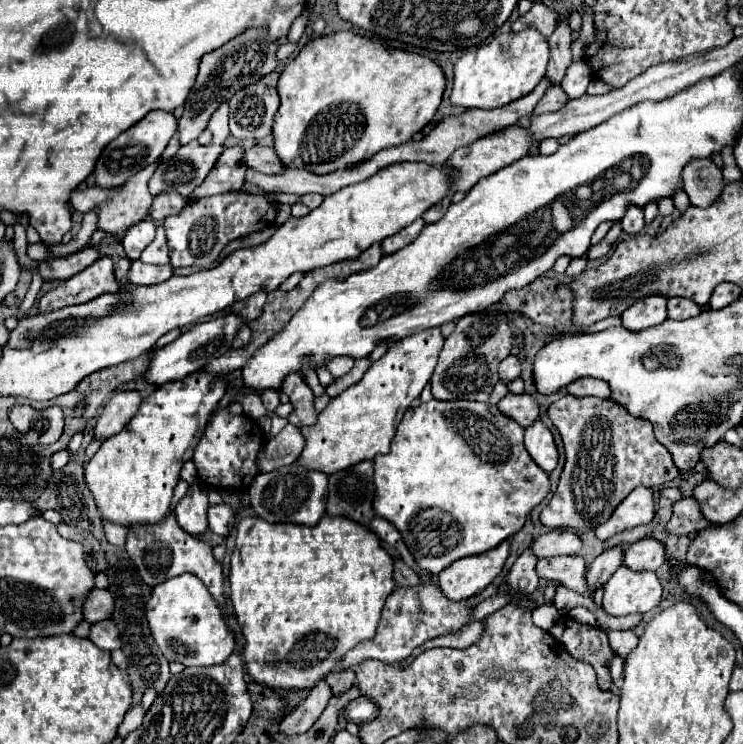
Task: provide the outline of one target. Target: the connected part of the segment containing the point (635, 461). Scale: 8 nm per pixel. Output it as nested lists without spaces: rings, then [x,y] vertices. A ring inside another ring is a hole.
[[[567,394],[555,404],[551,404],[549,418],[553,420],[553,424],[557,426],[563,438],[567,460],[565,460],[565,468],[563,468],[557,492],[541,512],[541,524],[547,528],[573,528],[579,534],[589,532],[589,528],[595,528],[605,520],[609,520],[613,510],[633,488],[663,486],[665,482],[671,482],[673,478],[679,476],[679,470],[673,466],[673,458],[669,450],[665,450],[665,446],[661,446],[655,440],[651,422],[631,416],[621,404],[613,400],[573,398],[571,394]]]

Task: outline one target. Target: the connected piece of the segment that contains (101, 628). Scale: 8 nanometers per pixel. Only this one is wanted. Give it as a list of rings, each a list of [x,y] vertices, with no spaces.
[[[111,620],[105,622],[97,622],[91,626],[91,642],[95,642],[101,650],[117,650],[121,648],[121,640],[119,640],[119,630]]]

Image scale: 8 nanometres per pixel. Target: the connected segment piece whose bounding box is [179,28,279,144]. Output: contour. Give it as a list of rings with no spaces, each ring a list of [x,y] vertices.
[[[249,28],[239,36],[235,36],[233,40],[229,40],[225,46],[207,52],[201,58],[197,80],[191,88],[189,98],[185,100],[183,106],[185,110],[179,118],[179,144],[189,144],[191,140],[195,140],[207,128],[209,118],[213,116],[213,112],[219,108],[221,102],[227,102],[237,90],[255,84],[263,76],[271,74],[279,64],[275,52],[277,52],[277,42],[267,38],[265,28]]]

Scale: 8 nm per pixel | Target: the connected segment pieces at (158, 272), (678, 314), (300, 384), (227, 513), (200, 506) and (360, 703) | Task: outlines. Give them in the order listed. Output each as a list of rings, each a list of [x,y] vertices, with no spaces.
[[[133,262],[131,270],[129,270],[129,282],[133,284],[143,284],[143,286],[151,286],[151,284],[159,284],[165,282],[173,276],[173,266],[165,264],[165,266],[149,266],[143,262]]]
[[[669,298],[667,310],[669,310],[669,318],[673,318],[673,320],[687,320],[687,318],[701,314],[701,306],[697,306],[693,300],[685,300],[685,298]]]
[[[289,374],[281,390],[289,396],[293,406],[289,422],[295,426],[313,426],[317,422],[317,410],[313,406],[315,396],[311,388],[305,384],[305,380],[299,374]]]
[[[217,504],[209,508],[209,528],[219,536],[229,536],[235,526],[235,512],[227,504]]]
[[[199,484],[189,486],[187,496],[175,508],[179,526],[191,536],[203,534],[207,530],[207,508],[207,490]]]
[[[361,696],[357,700],[353,700],[347,708],[347,720],[349,722],[355,722],[355,724],[365,724],[365,722],[371,722],[377,712],[379,712],[379,706],[367,698],[367,696]]]

